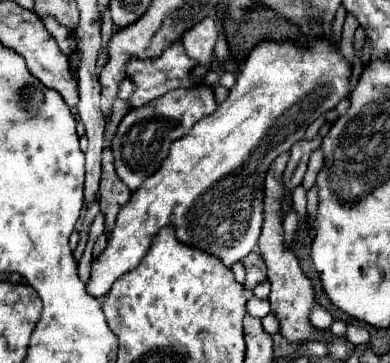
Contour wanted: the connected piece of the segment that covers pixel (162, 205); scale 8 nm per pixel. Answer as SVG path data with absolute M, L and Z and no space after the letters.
M315 38L309 42L309 46L301 46L293 40L259 42L249 52L243 70L237 74L235 86L229 90L227 100L213 114L201 118L183 138L171 144L161 168L149 176L131 194L125 208L119 210L115 226L107 238L107 246L103 248L105 252L91 260L87 294L93 298L105 296L119 276L133 270L133 266L141 262L149 250L153 234L157 234L157 230L163 226L173 226L179 242L185 242L197 250L205 250L207 254L219 258L225 266L245 258L255 248L261 234L265 176L269 166L281 152L289 152L291 146L303 138L311 122L347 98L351 74L353 64L327 38Z

